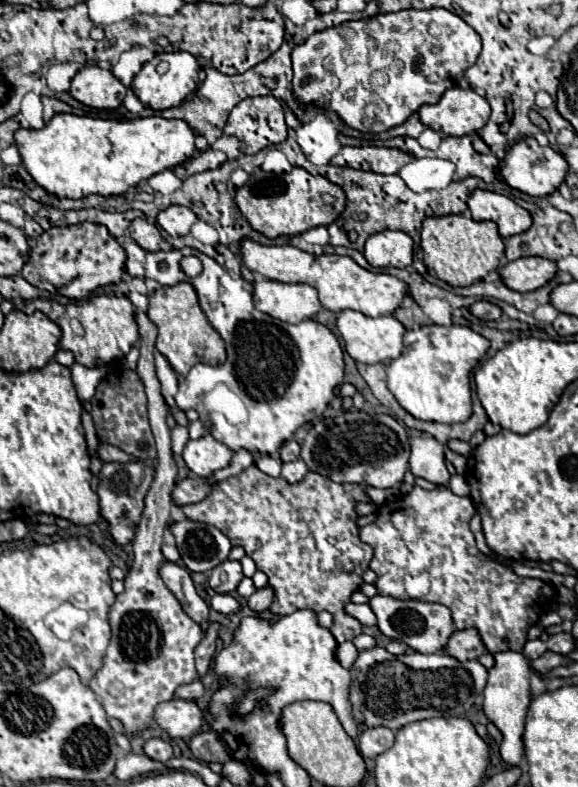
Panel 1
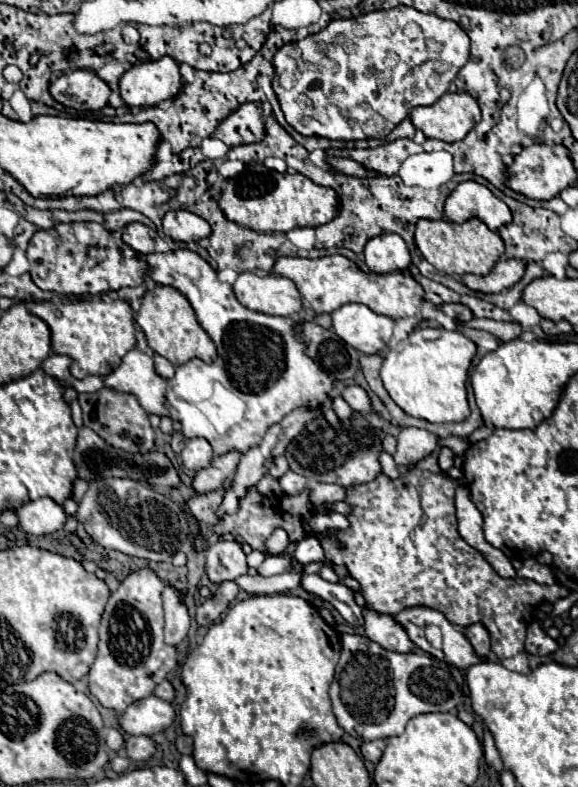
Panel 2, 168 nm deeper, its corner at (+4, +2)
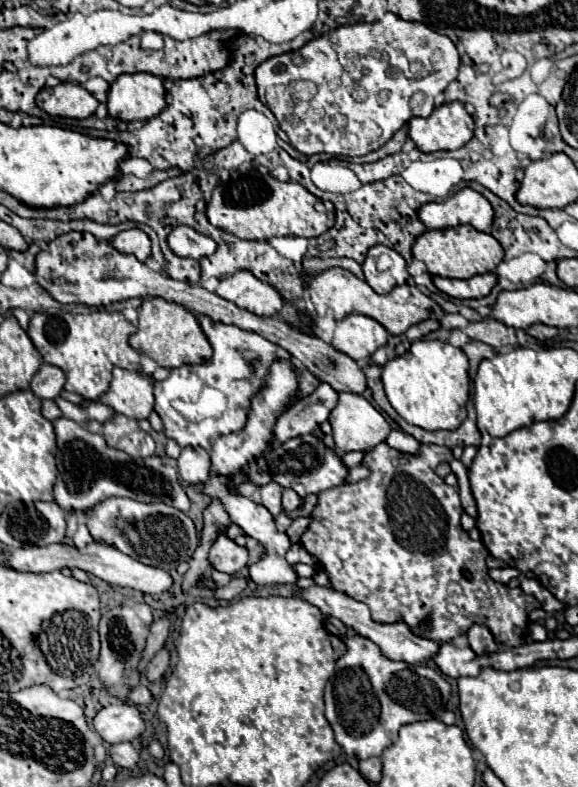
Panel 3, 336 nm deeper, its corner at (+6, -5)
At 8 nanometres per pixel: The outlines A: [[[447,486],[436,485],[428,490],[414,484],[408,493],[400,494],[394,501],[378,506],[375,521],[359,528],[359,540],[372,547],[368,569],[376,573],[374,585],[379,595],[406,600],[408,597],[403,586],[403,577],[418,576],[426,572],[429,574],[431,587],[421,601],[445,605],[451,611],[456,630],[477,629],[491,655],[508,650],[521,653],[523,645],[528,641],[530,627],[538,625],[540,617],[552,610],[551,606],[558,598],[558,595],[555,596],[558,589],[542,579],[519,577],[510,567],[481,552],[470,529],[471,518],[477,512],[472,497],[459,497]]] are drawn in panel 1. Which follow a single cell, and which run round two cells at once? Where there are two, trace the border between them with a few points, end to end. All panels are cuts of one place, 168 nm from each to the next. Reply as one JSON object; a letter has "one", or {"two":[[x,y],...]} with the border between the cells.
{"A":"one"}

